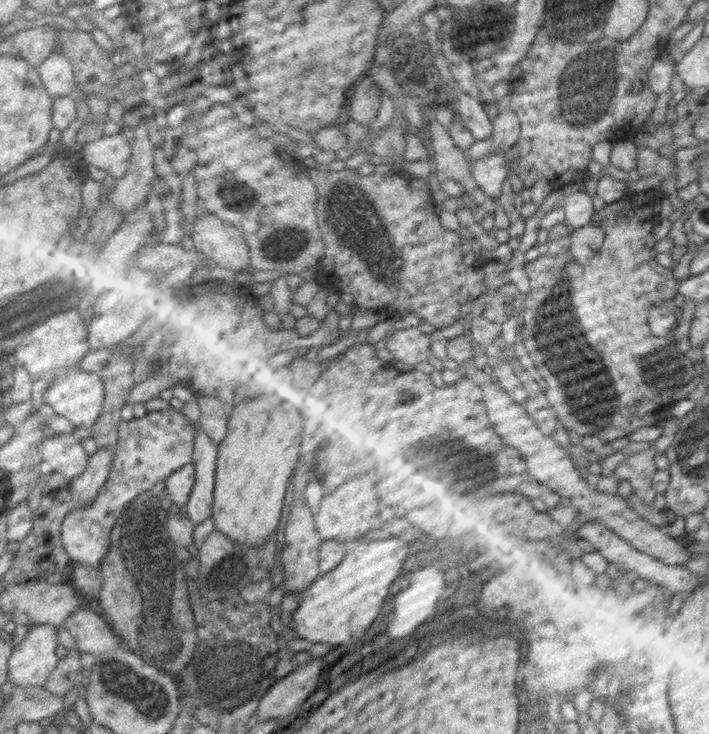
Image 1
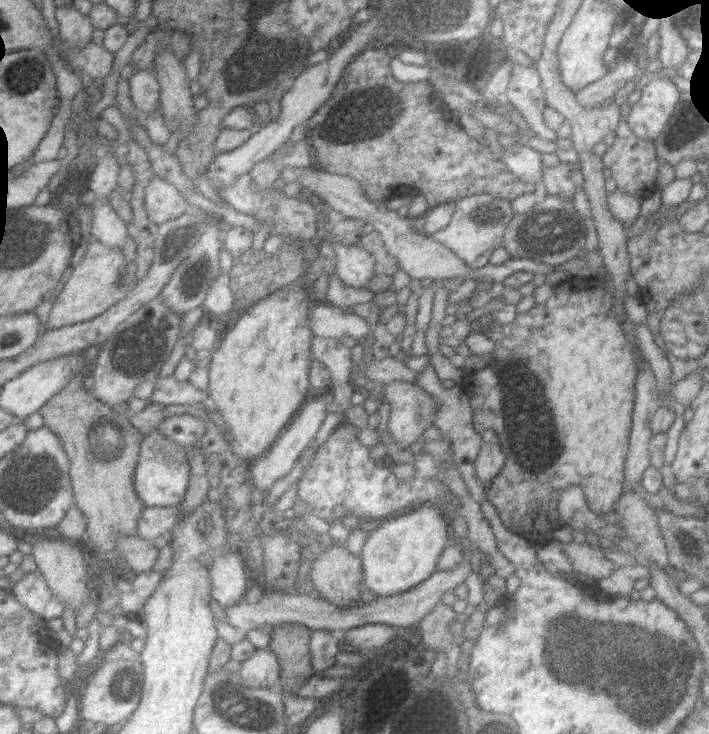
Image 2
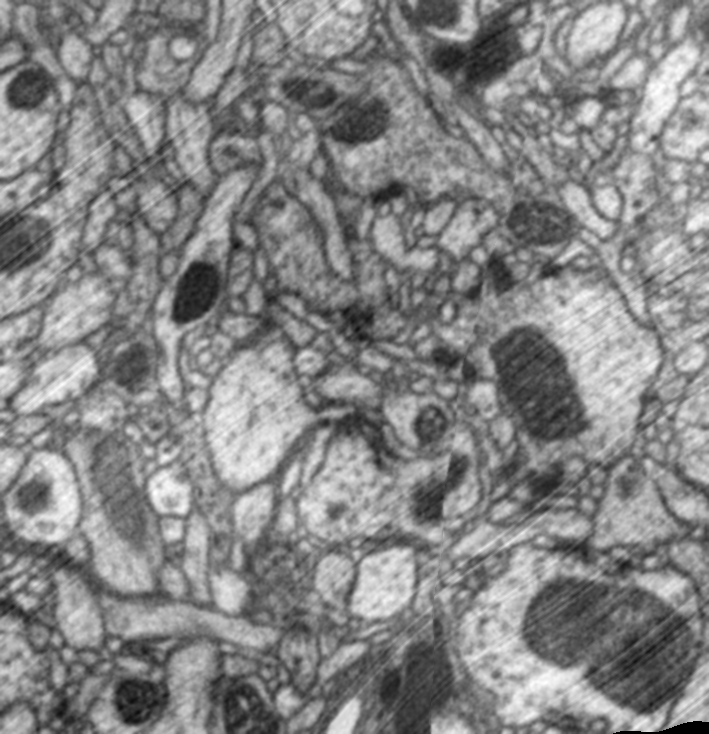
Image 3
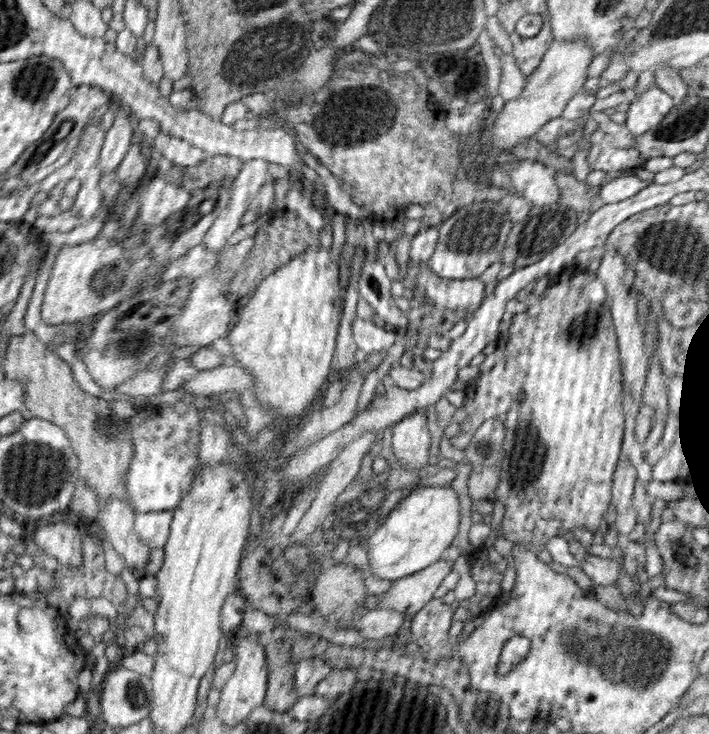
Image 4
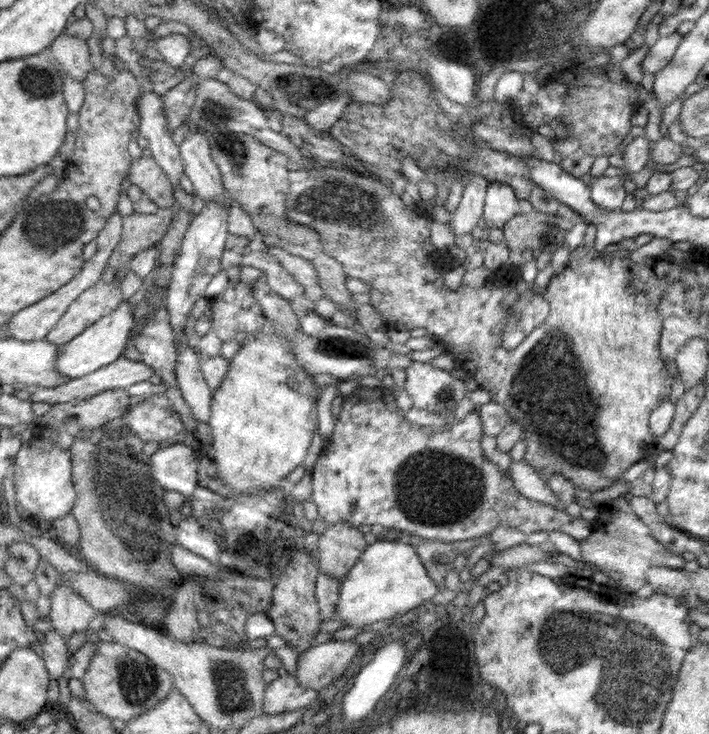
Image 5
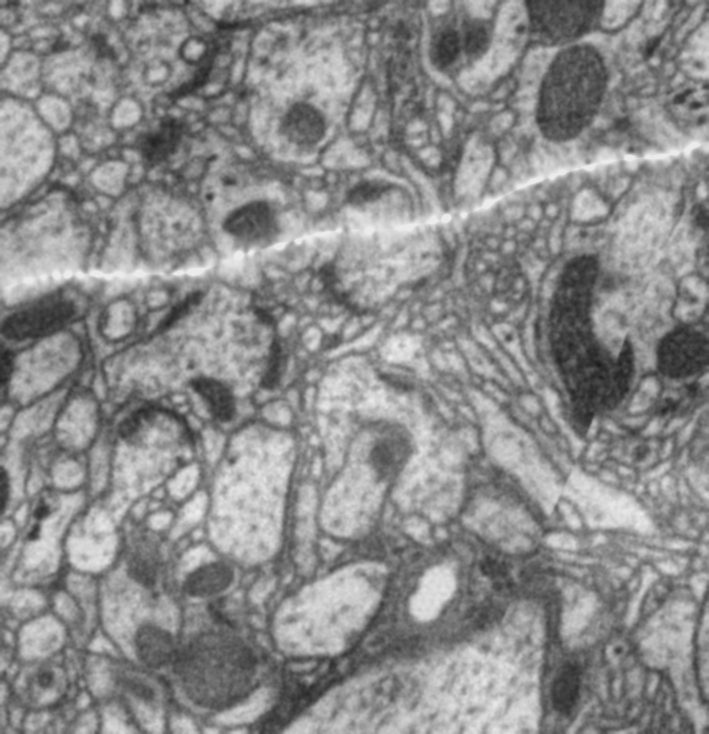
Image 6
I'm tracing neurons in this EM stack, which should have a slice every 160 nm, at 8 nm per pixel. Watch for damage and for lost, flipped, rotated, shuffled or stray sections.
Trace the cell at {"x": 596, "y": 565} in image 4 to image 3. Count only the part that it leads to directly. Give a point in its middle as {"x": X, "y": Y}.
{"x": 485, "y": 539}

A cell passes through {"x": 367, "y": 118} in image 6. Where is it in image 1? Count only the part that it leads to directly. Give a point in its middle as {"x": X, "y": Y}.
{"x": 364, "y": 101}

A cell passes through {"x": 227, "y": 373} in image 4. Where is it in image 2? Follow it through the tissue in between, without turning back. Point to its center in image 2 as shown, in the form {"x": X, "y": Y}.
{"x": 168, "y": 391}

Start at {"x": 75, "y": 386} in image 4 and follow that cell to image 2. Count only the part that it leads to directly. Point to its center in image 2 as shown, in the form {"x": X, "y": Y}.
{"x": 104, "y": 447}

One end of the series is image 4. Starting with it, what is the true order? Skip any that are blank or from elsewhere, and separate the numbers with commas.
4, 2, 3, 5, 1, 6

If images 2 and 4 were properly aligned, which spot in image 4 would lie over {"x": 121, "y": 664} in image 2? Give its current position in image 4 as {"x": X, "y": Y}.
{"x": 129, "y": 672}

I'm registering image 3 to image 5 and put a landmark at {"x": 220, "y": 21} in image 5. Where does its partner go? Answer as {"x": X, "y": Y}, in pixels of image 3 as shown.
{"x": 224, "y": 24}

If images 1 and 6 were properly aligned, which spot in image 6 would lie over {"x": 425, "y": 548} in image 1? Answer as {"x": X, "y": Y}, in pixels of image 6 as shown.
{"x": 419, "y": 568}

